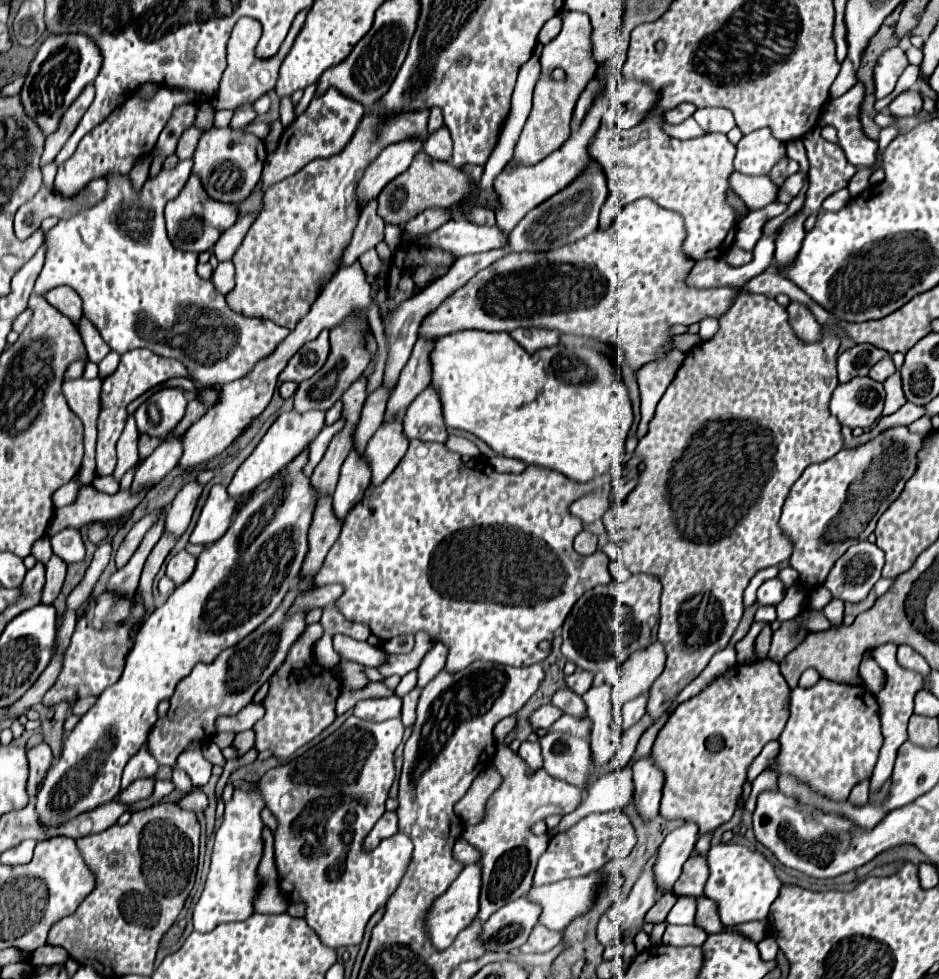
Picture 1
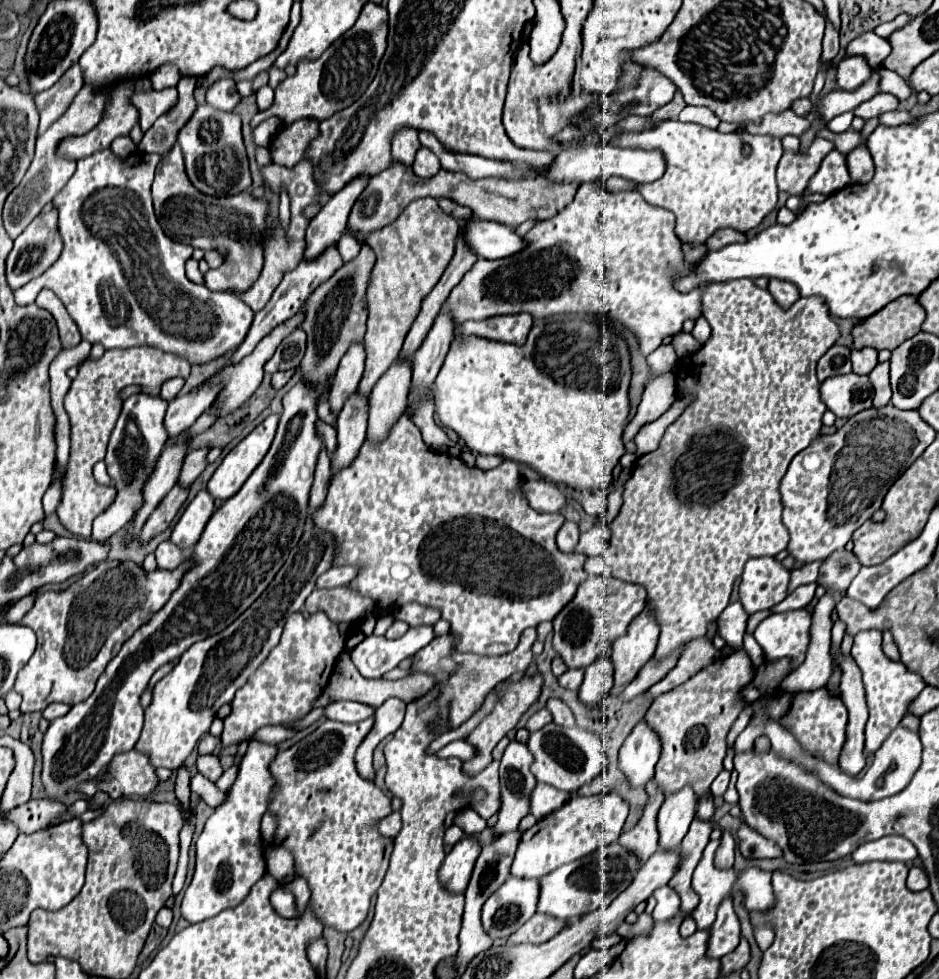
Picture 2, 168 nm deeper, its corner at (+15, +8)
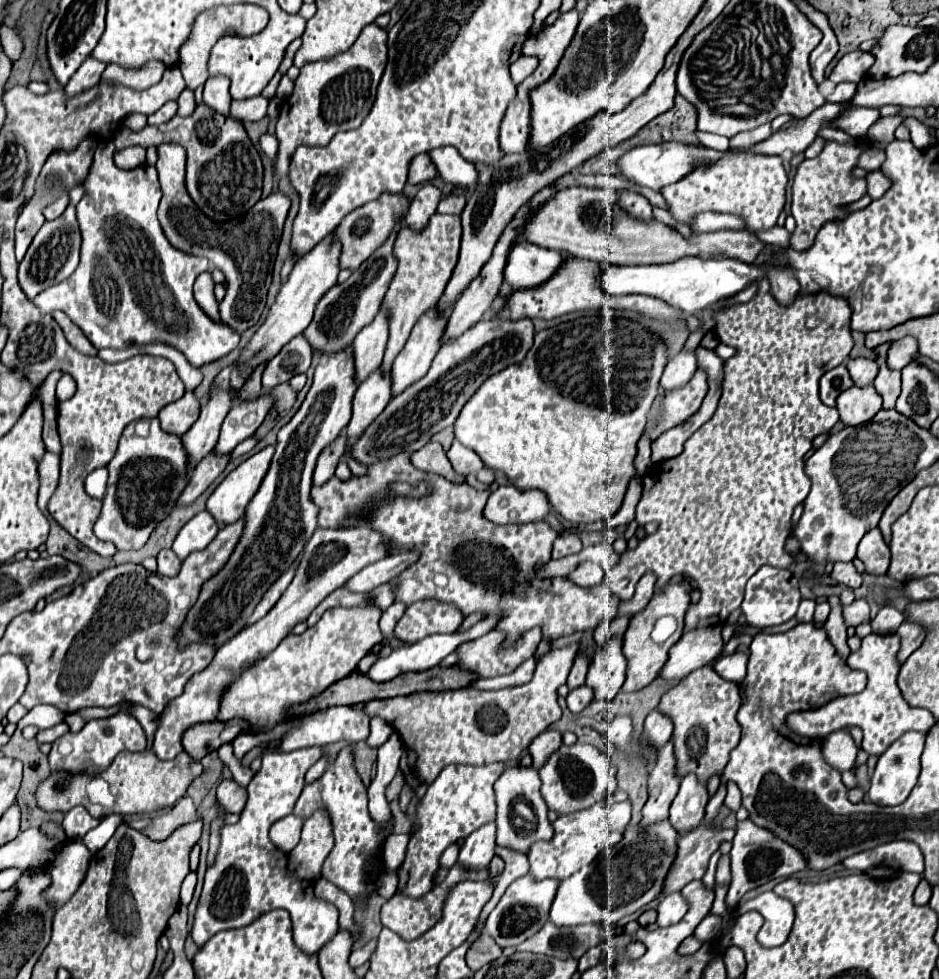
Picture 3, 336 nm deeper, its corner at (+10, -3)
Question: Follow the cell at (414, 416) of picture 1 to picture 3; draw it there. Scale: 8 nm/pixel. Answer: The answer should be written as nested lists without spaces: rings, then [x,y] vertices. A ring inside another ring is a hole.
[[[544,187],[542,191],[538,191],[538,195],[536,195],[534,199],[530,199],[530,203],[526,203],[526,207],[522,207],[522,209],[514,215],[514,219],[506,225],[502,237],[500,237],[500,241],[498,241],[498,247],[494,249],[494,255],[492,255],[490,261],[482,267],[480,275],[468,285],[468,289],[466,289],[466,291],[460,295],[460,299],[454,303],[452,313],[450,313],[450,317],[448,317],[448,323],[446,323],[446,329],[444,329],[444,335],[442,335],[442,343],[448,343],[448,341],[452,341],[452,339],[458,339],[466,329],[470,329],[474,323],[478,323],[478,321],[484,317],[484,313],[492,307],[492,301],[496,299],[498,289],[500,289],[500,285],[502,285],[502,267],[504,267],[504,261],[506,261],[506,247],[510,247],[510,243],[514,243],[514,239],[518,239],[518,235],[514,235],[514,227],[518,227],[518,223],[522,223],[522,215],[526,215],[526,211],[528,211],[532,205],[538,207],[538,203],[544,203],[546,199],[550,199],[552,193],[554,193],[554,187]]]

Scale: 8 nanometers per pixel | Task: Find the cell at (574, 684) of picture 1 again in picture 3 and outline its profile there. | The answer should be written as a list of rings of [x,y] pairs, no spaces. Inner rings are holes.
[[[582,685],[582,687],[578,687],[578,689],[572,689],[572,691],[568,693],[568,697],[566,697],[568,709],[570,709],[572,713],[580,713],[592,699],[594,699],[594,689],[590,689],[588,685]]]

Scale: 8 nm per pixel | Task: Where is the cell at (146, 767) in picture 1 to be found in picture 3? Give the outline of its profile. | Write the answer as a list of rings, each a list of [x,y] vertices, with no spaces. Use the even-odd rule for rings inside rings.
[[[74,807],[72,811],[66,813],[64,817],[64,831],[68,839],[82,839],[90,829],[98,827],[104,817],[88,817],[88,811],[84,807]]]

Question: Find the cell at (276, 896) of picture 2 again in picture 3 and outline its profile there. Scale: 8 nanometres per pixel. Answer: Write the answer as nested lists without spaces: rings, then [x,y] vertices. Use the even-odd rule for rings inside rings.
[[[320,747],[296,749],[290,753],[268,751],[262,755],[262,767],[246,787],[248,801],[238,823],[222,825],[220,829],[216,861],[206,871],[204,889],[190,933],[198,947],[202,947],[214,933],[252,923],[260,913],[272,909],[286,909],[290,913],[294,941],[308,955],[318,954],[326,941],[338,933],[338,909],[314,897],[314,881],[306,883],[286,875],[286,853],[278,851],[268,837],[270,825],[292,813],[294,803],[304,787],[304,775],[314,761],[320,759],[320,755]]]

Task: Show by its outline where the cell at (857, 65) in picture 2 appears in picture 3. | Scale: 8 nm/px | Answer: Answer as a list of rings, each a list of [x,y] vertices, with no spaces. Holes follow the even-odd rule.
[[[838,83],[834,93],[828,97],[828,101],[834,101],[834,103],[842,103],[842,101],[850,101],[856,93],[856,83]]]

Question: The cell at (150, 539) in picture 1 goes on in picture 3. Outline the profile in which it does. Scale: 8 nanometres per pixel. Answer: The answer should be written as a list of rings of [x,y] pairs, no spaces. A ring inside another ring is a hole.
[[[214,395],[214,399],[210,399],[210,403],[202,407],[198,421],[182,435],[182,445],[188,455],[188,471],[194,471],[194,467],[204,459],[204,455],[214,449],[222,419],[228,415],[230,407],[230,395]]]

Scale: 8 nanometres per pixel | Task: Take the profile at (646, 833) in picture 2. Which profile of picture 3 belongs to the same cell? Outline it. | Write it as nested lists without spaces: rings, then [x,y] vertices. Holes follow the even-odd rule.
[[[668,743],[658,753],[658,761],[648,775],[650,797],[642,809],[642,821],[640,821],[642,829],[668,819],[668,809],[678,793],[678,785],[680,785],[680,779],[674,775],[672,743]]]

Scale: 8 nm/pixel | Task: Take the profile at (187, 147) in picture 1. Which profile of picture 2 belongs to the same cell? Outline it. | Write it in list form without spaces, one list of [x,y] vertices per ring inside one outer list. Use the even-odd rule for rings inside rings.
[[[183,76],[177,84],[177,92],[179,92],[177,104],[169,112],[165,112],[161,118],[157,118],[157,122],[145,132],[143,140],[139,142],[139,148],[143,152],[165,154],[173,148],[179,128],[191,118],[191,114],[197,108],[193,90],[195,90],[195,78]]]

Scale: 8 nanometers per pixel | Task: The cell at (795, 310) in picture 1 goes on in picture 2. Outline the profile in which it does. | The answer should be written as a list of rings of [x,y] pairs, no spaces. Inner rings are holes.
[[[769,280],[767,290],[777,300],[777,304],[783,308],[789,308],[793,304],[793,300],[799,298],[799,290],[795,288],[795,284],[789,284],[785,280]]]

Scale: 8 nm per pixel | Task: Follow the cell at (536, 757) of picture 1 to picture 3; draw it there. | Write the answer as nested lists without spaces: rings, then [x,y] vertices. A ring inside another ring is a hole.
[[[508,767],[494,783],[498,815],[496,815],[496,843],[500,847],[512,847],[528,851],[530,843],[550,839],[552,823],[548,821],[548,807],[540,795],[540,777],[534,767]]]

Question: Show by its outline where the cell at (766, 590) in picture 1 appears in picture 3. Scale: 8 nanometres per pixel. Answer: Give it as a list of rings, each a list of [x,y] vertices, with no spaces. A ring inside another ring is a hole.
[[[770,565],[760,567],[746,585],[746,595],[742,601],[742,611],[746,615],[746,621],[758,629],[780,625],[796,615],[800,603],[800,591],[798,591],[798,579],[788,569],[776,569]]]

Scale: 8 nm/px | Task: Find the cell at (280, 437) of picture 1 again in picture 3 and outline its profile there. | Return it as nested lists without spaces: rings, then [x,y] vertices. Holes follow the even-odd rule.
[[[274,445],[264,447],[256,455],[248,457],[240,463],[226,479],[214,489],[214,493],[206,501],[206,509],[218,523],[236,523],[246,511],[246,503],[254,497],[258,483],[262,483],[262,475],[266,475],[266,467],[274,455]]]

